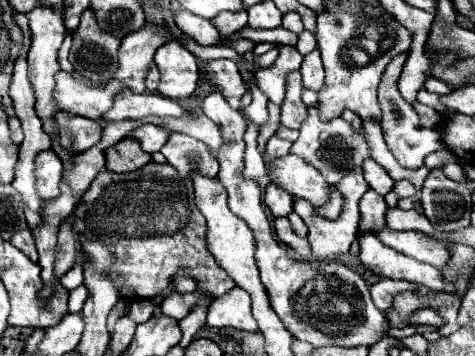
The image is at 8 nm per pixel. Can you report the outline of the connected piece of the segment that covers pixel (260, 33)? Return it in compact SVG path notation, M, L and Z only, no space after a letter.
M245 26L243 30L239 30L239 34L243 38L249 38L253 42L269 42L269 44L281 44L281 46L295 46L297 44L297 34L285 30L283 26L279 28L271 28L271 30L253 30L249 26Z

